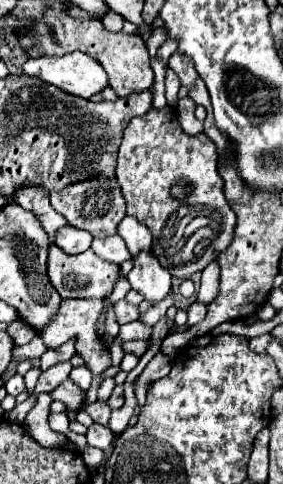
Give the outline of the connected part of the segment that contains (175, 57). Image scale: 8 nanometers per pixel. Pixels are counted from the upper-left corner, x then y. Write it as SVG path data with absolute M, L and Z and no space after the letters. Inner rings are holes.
M175 51L175 53L171 55L171 59L169 59L169 67L177 73L177 77L179 77L179 81L181 81L181 87L185 87L187 91L191 91L191 87L193 87L195 81L199 79L193 63L191 63L185 55L181 55L179 51Z

